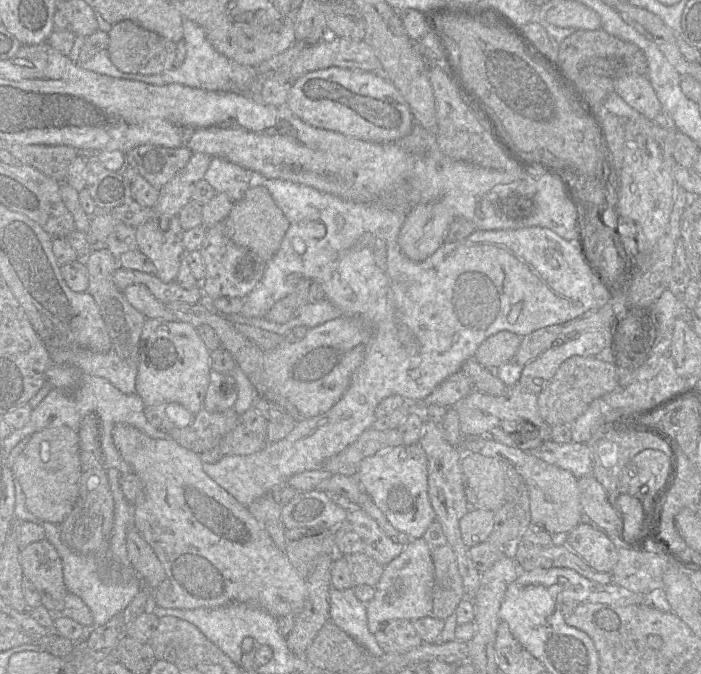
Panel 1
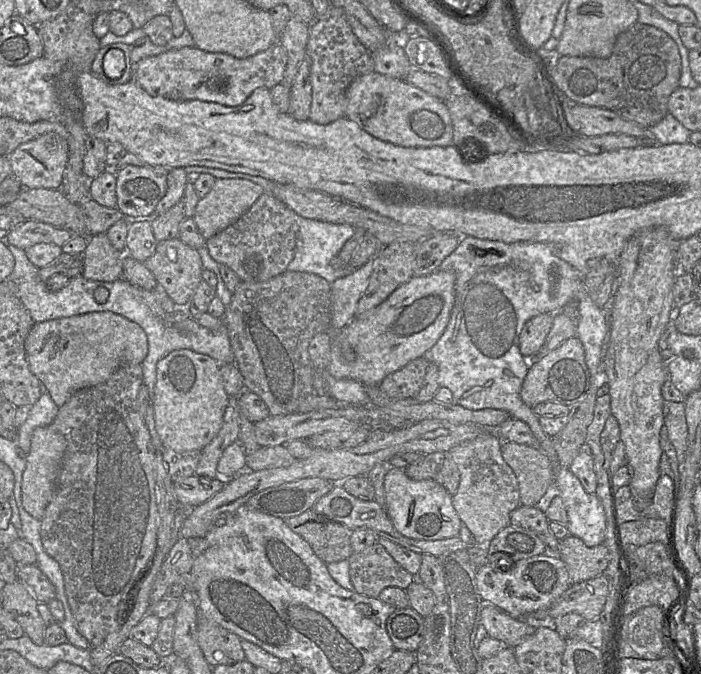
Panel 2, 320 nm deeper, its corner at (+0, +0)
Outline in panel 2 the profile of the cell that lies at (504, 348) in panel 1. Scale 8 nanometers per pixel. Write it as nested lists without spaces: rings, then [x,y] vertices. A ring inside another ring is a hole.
[[[543,313],[531,318],[519,337],[519,349],[523,357],[535,357],[543,347],[553,324],[553,313]]]

